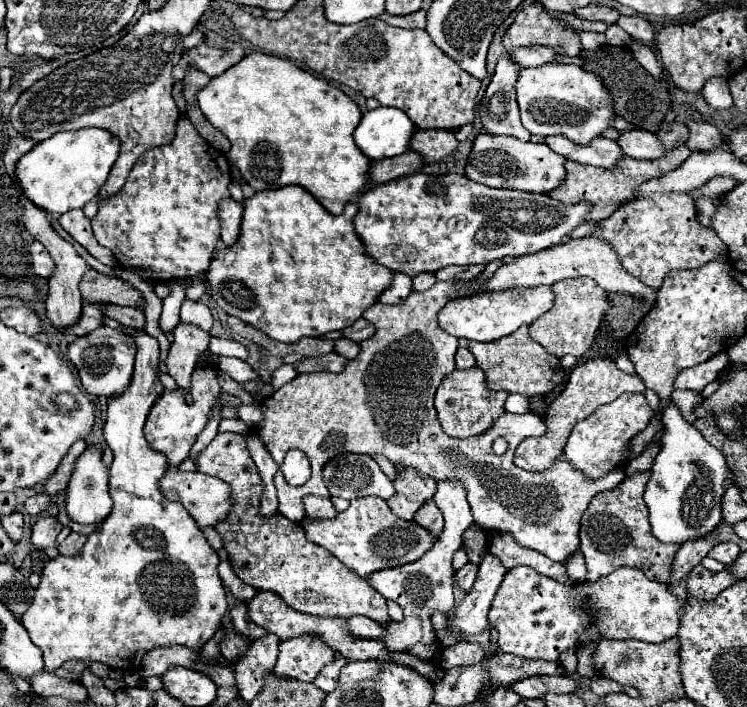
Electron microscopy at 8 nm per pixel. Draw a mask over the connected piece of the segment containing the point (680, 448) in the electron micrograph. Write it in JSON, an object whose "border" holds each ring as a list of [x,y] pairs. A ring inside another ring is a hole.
{"border":[[[669,401],[663,409],[663,435],[661,435],[661,451],[655,457],[651,467],[651,477],[645,487],[645,503],[649,507],[649,523],[653,535],[663,543],[685,543],[687,539],[699,539],[713,531],[721,521],[721,499],[731,479],[729,465],[725,463],[725,455],[713,447],[699,429],[695,429],[689,421],[683,419],[681,411]]]}

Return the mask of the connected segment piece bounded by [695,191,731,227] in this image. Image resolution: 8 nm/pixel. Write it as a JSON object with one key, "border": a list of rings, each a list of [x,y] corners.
{"border":[[[731,191],[721,193],[721,195],[715,195],[715,197],[699,197],[699,199],[695,199],[695,207],[697,207],[697,221],[699,221],[699,225],[701,225],[701,227],[711,227],[711,225],[713,225],[713,217],[715,217],[717,209],[719,209],[721,205],[725,205],[725,203],[727,203],[727,195],[729,195],[729,193],[731,193]]]}

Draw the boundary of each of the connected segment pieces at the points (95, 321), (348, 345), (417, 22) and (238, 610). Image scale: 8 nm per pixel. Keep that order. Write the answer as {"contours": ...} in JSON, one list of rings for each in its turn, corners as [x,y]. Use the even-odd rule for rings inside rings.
{"contours":[[[[83,305],[79,323],[73,325],[71,329],[67,329],[67,333],[73,333],[77,337],[85,337],[93,329],[103,327],[103,325],[105,325],[105,311],[103,311],[103,307],[101,305]]],[[[341,337],[341,339],[337,339],[335,351],[337,351],[339,355],[347,357],[347,359],[355,359],[355,355],[359,355],[359,351],[361,351],[361,345],[359,345],[359,343],[353,343],[351,339]]],[[[421,9],[421,11],[411,13],[411,15],[389,15],[389,13],[383,13],[383,15],[379,15],[379,19],[383,19],[389,25],[395,25],[395,27],[419,27],[419,29],[425,29],[427,11]]],[[[239,603],[239,605],[235,605],[235,607],[231,609],[231,622],[234,629],[240,635],[251,639],[251,641],[257,641],[257,639],[261,639],[261,637],[267,635],[261,627],[257,627],[255,623],[249,623],[247,611],[245,611],[245,603]]]]}

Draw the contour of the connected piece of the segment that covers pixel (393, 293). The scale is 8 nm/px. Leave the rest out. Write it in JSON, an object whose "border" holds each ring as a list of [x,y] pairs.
{"border":[[[395,273],[391,287],[381,293],[379,301],[389,303],[389,305],[403,303],[407,299],[407,295],[411,293],[411,285],[413,285],[413,277],[409,279],[409,275],[405,275],[405,273]]]}

